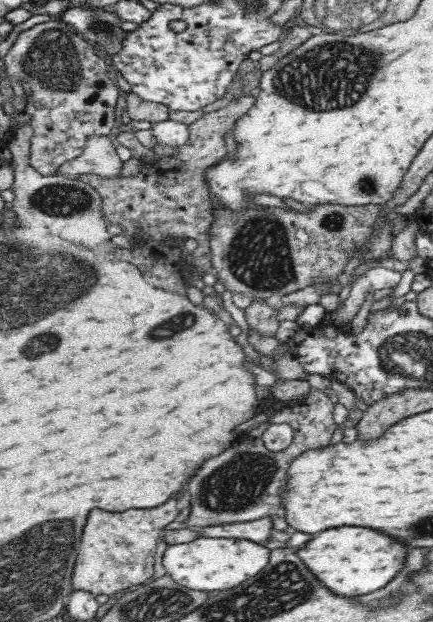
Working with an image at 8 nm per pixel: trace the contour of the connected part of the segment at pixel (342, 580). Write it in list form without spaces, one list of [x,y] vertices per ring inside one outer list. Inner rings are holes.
[[[338,527],[318,533],[297,554],[334,595],[354,597],[378,591],[386,583],[390,583],[404,565],[406,547],[378,531],[370,531],[364,527]]]

